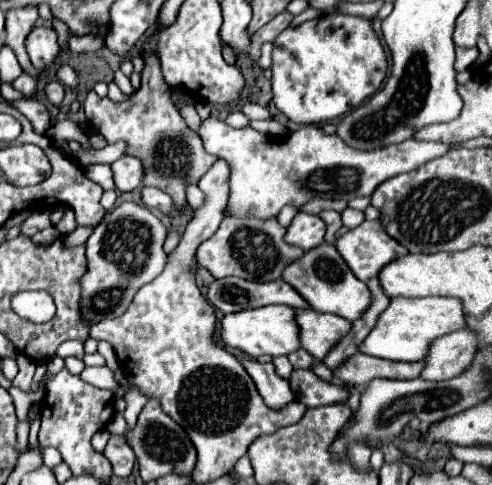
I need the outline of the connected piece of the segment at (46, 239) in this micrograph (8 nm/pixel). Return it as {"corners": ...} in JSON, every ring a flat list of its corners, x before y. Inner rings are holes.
{"corners":[[44,228,32,236,32,242,36,246,50,246,56,238,60,238,60,232,56,228]]}

